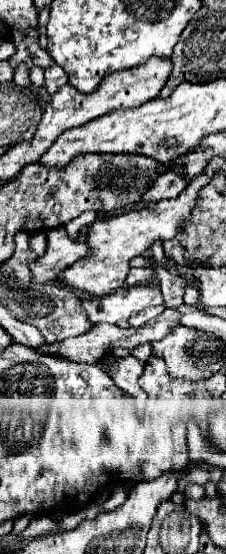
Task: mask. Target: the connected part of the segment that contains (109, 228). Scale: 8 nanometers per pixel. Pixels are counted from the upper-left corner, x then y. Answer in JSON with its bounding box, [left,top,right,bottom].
[58,173,210,295]

